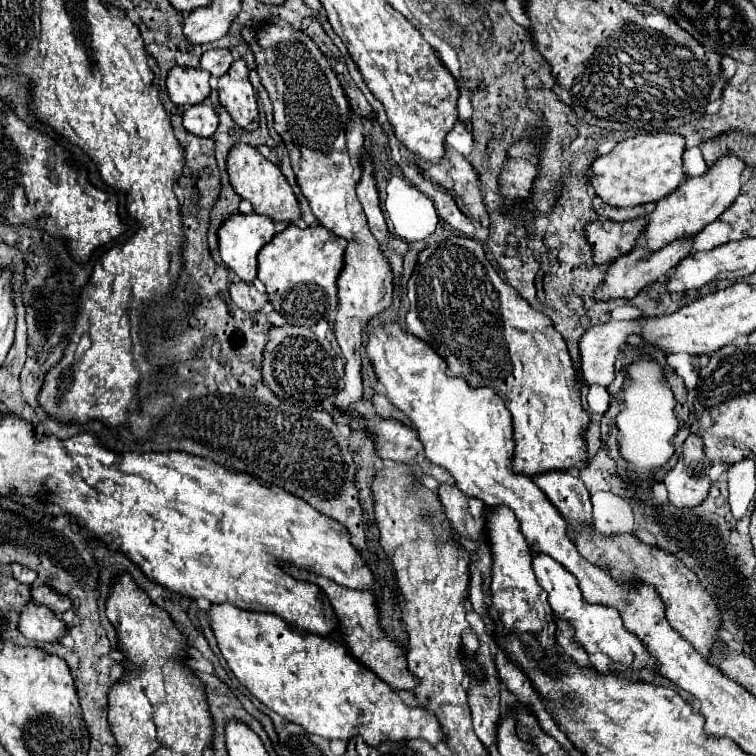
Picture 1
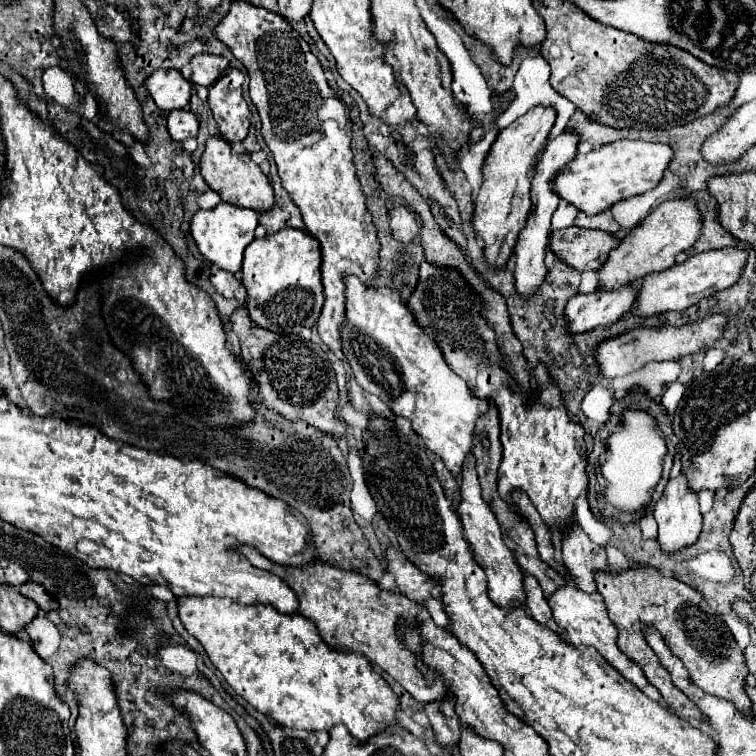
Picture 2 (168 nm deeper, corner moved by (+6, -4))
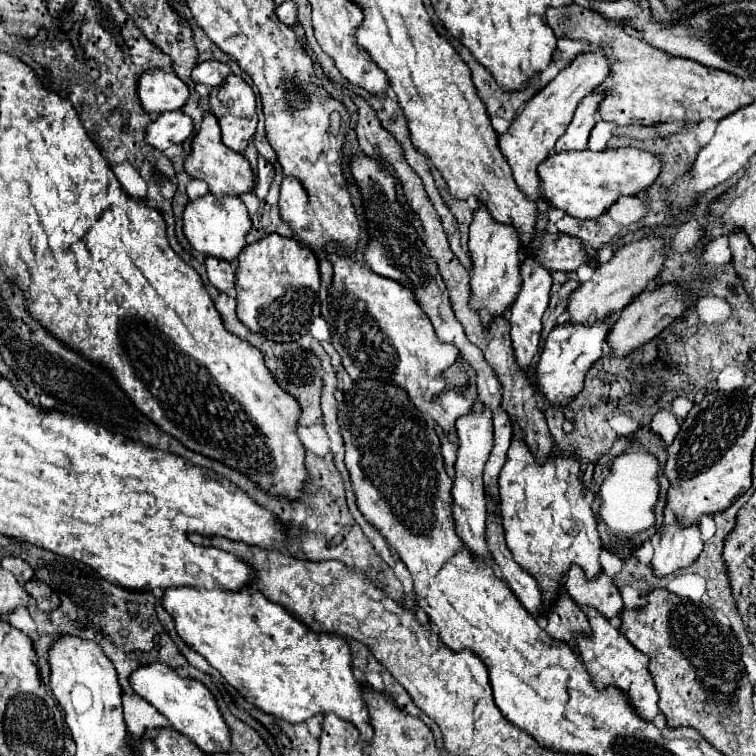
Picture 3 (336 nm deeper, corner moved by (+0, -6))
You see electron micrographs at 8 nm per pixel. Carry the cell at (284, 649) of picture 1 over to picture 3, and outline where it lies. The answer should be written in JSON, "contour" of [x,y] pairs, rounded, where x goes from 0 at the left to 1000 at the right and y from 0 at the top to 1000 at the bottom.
{"contour":[[[239,775],[239,778],[221,778],[218,788],[216,788],[216,802],[218,807],[229,815],[231,820],[231,833],[234,839],[255,857],[261,860],[269,870],[274,870],[274,876],[287,884],[292,889],[292,894],[332,931],[337,931],[343,939],[361,944],[364,950],[372,950],[377,955],[393,958],[393,955],[403,955],[414,947],[427,947],[427,944],[443,944],[464,958],[472,960],[472,966],[483,974],[483,976],[493,976],[493,960],[491,960],[491,950],[488,950],[488,937],[480,926],[480,910],[483,905],[478,899],[470,897],[467,892],[467,870],[464,870],[464,857],[459,852],[456,844],[451,841],[435,841],[435,839],[419,839],[414,833],[409,833],[401,823],[393,823],[393,817],[388,817],[388,812],[382,812],[382,807],[372,807],[372,802],[366,802],[364,796],[356,796],[343,780],[316,780],[316,783],[295,783],[295,780],[266,780],[266,778],[250,778],[250,775]]]}

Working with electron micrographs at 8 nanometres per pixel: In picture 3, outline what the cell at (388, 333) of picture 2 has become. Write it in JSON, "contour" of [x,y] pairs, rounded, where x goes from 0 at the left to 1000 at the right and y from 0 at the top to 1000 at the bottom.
{"contour":[[[443,323],[433,325],[433,333],[443,365],[425,402],[425,415],[438,434],[440,460],[454,474],[459,495],[467,503],[488,500],[530,511],[552,542],[594,574],[604,553],[623,545],[631,526],[626,508],[620,508],[615,521],[586,516],[586,489],[607,476],[607,463],[578,447],[567,418],[554,407],[544,384],[491,360],[462,339],[448,339]]]}

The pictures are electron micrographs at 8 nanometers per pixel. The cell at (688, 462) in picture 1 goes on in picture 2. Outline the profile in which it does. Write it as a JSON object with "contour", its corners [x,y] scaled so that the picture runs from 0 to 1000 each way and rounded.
{"contour":[[[903,627],[896,632],[888,632],[874,653],[874,659],[866,667],[864,677],[869,693],[872,693],[872,706],[869,717],[874,722],[877,733],[893,733],[909,722],[917,722],[927,706],[927,680],[925,680],[925,664],[919,651],[909,651],[909,635],[903,635]]]}

